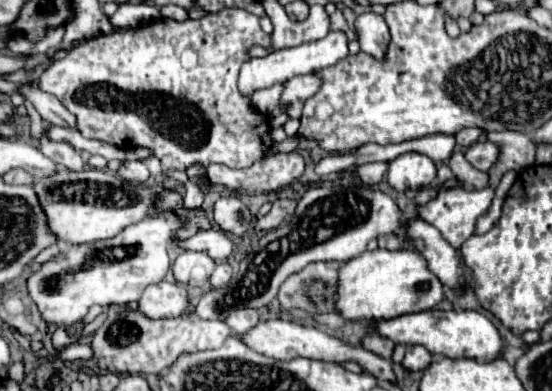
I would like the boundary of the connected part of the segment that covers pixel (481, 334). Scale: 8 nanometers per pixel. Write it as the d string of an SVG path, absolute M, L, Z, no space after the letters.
M426 310L418 314L406 314L392 320L380 320L374 322L376 332L384 334L386 338L402 344L420 344L432 354L442 354L448 358L474 358L478 362L492 362L496 360L504 350L504 338L498 332L498 328L492 324L490 318L486 318L480 312L472 310Z

